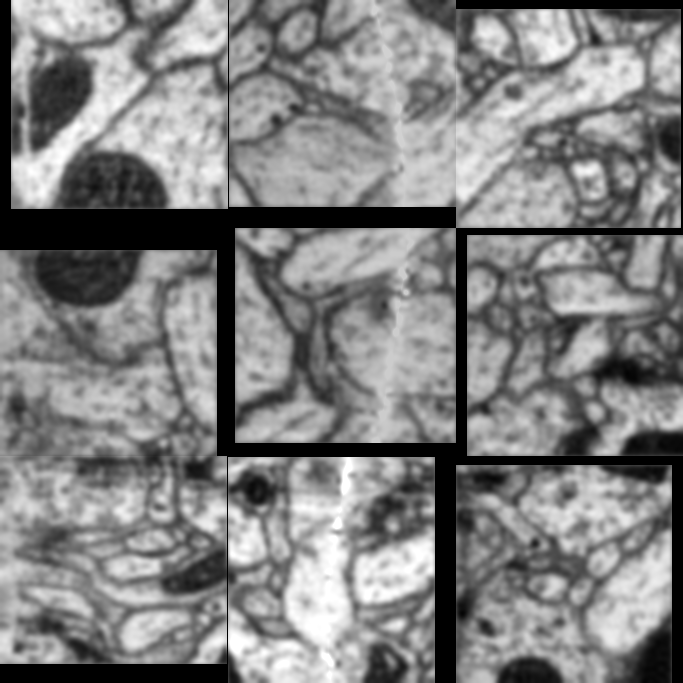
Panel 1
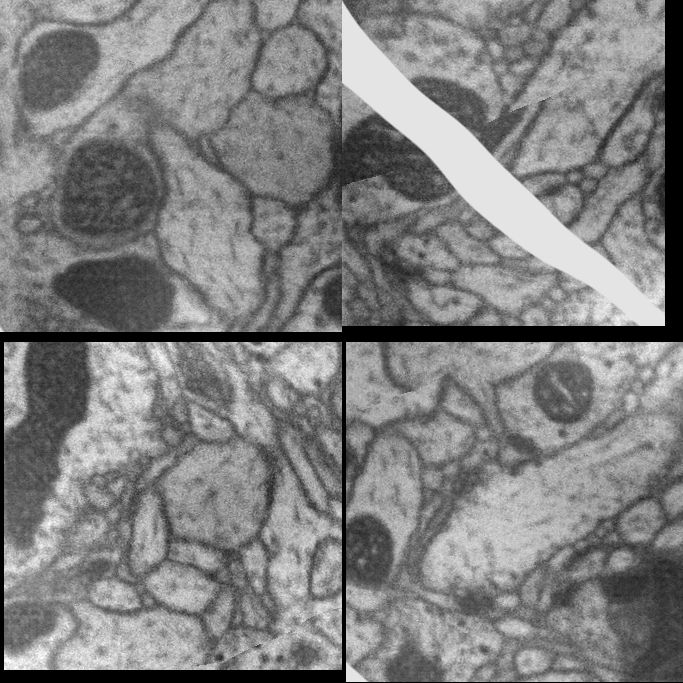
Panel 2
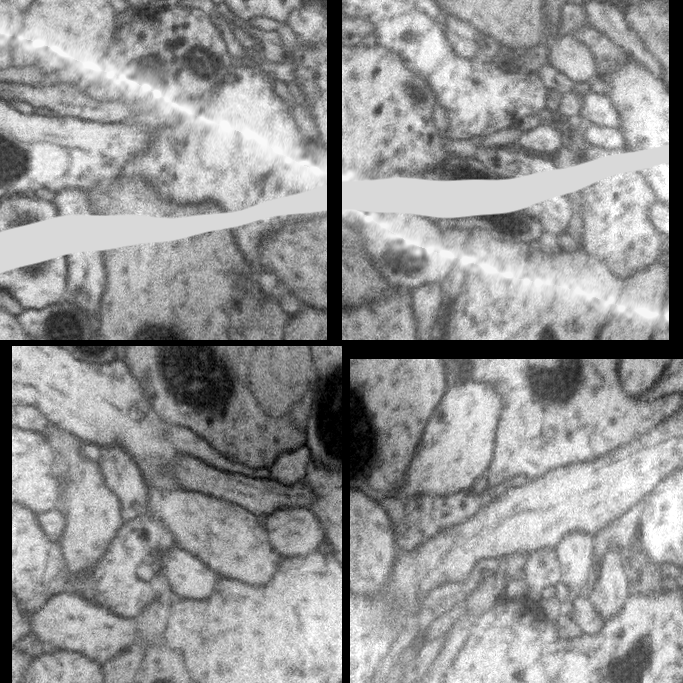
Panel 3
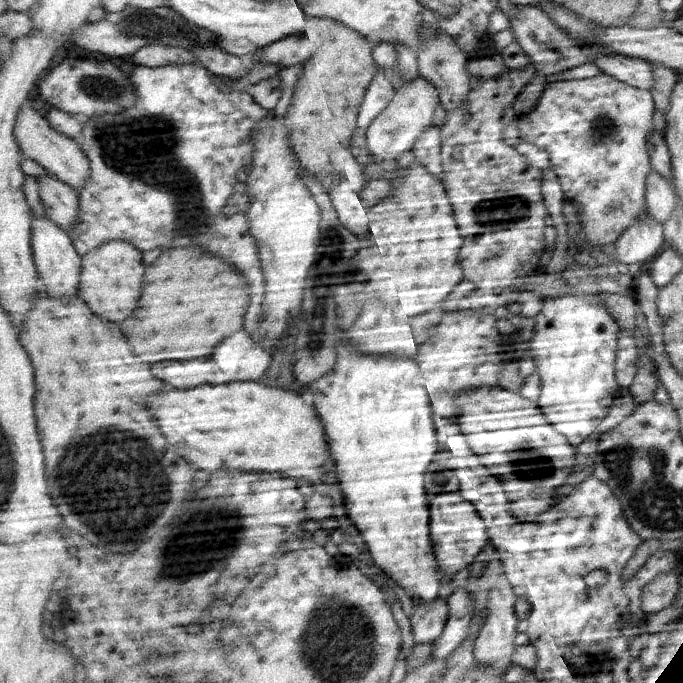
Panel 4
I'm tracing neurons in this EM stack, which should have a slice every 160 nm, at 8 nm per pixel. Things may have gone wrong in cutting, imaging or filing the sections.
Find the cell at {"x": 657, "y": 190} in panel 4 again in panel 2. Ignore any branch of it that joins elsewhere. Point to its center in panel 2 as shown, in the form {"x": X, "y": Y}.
{"x": 676, "y": 500}

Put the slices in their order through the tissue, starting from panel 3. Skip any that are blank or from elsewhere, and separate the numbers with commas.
3, 1, 4, 2

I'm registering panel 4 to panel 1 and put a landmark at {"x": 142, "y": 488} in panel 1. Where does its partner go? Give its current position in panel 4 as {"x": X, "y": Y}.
{"x": 369, "y": 609}

